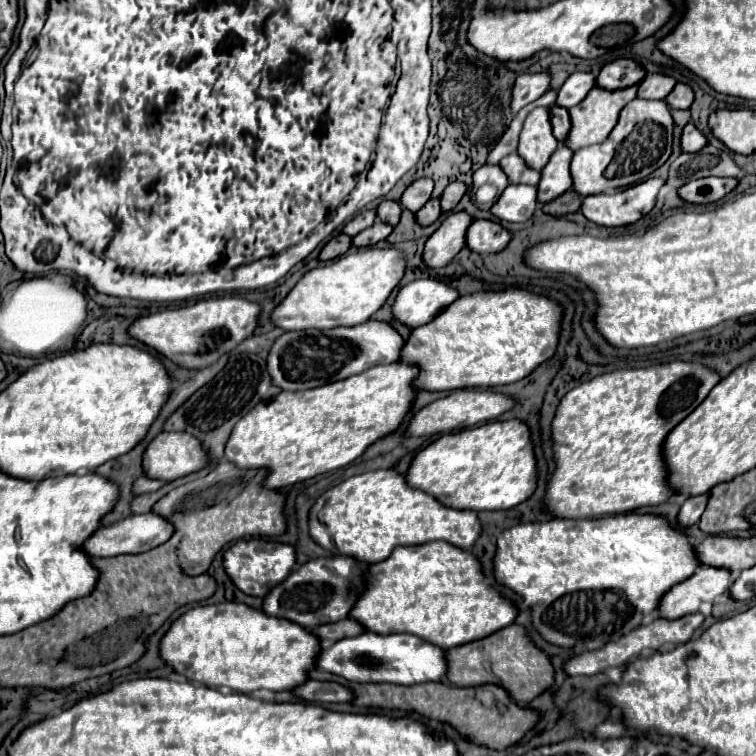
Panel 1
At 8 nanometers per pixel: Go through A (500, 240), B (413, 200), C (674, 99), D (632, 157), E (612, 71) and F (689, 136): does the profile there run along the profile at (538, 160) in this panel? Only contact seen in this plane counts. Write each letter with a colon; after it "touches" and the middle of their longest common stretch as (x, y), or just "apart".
A: apart
B: apart
C: apart
D: apart
E: apart
F: apart

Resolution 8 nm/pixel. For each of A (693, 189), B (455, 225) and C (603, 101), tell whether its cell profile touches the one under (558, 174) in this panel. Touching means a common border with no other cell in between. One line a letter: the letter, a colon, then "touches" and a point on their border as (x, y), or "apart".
A: apart
B: apart
C: touches (569, 147)

